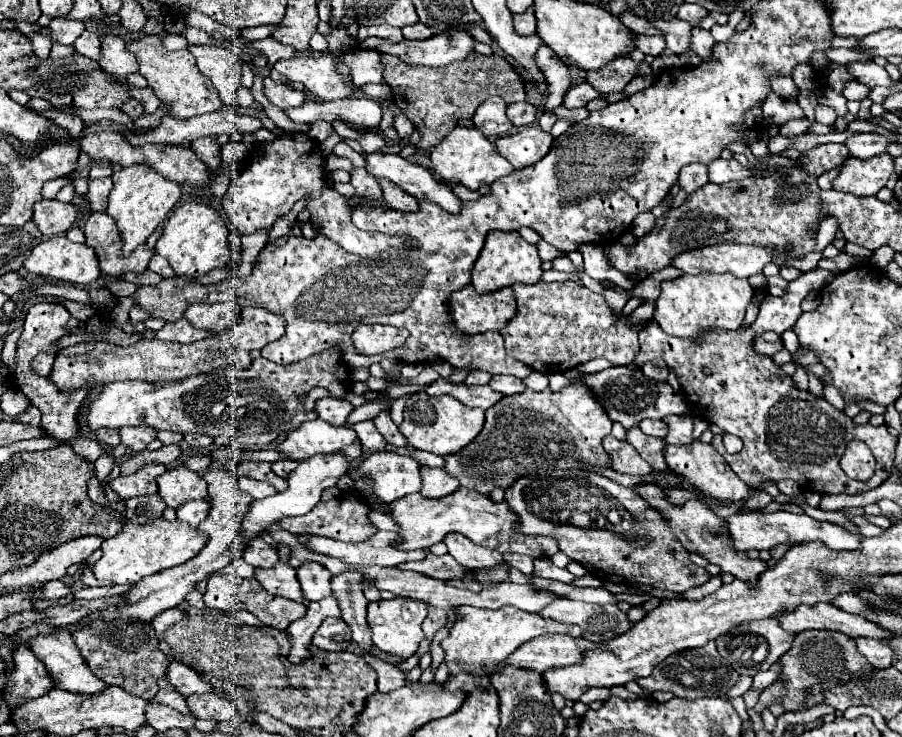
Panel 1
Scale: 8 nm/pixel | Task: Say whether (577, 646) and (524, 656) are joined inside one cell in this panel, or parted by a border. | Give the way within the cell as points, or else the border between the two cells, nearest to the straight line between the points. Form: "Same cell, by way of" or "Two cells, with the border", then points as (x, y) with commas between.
Same cell, by way of (560, 656)

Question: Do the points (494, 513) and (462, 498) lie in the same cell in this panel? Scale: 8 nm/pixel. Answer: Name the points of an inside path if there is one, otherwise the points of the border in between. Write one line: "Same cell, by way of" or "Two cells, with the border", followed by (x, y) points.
Same cell, by way of (494, 511)

